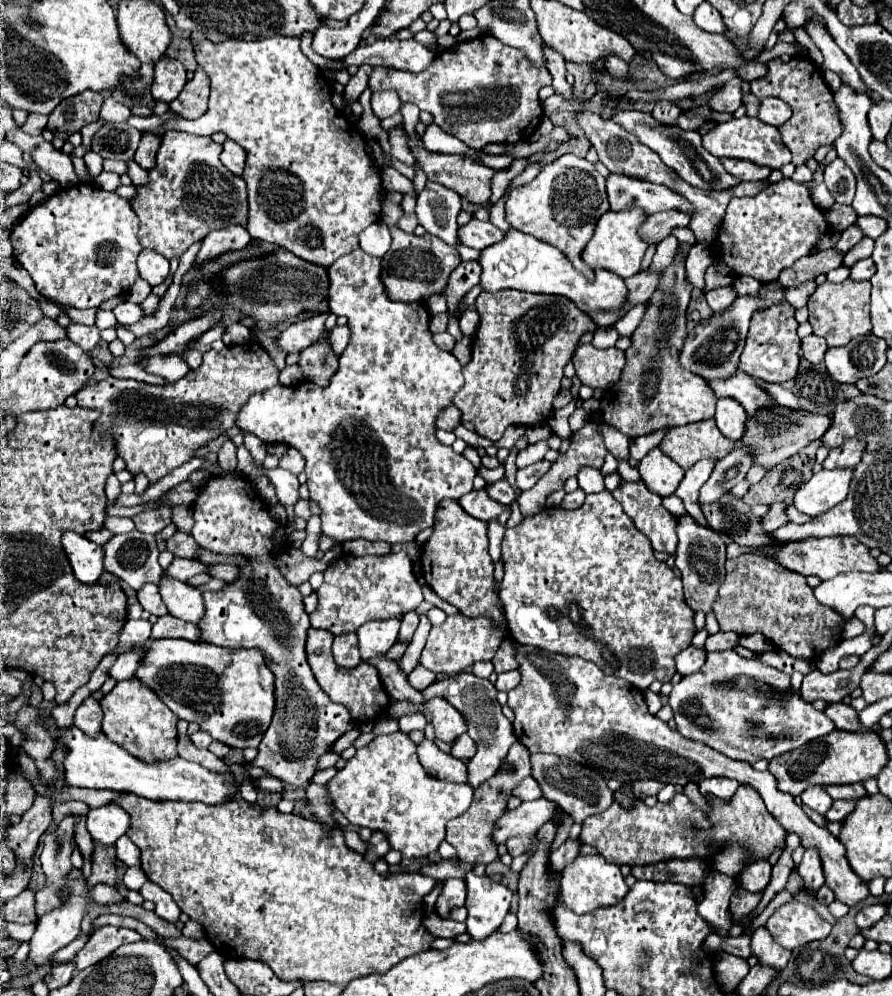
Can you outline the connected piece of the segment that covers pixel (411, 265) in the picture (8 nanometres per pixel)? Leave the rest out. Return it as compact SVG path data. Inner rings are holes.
M380 197L380 205L382 205L382 213L380 219L390 227L392 233L392 247L388 249L388 253L382 257L382 273L384 273L384 285L388 291L388 297L392 301L406 301L406 303L424 303L430 295L442 293L448 285L448 277L450 273L460 265L460 255L456 251L456 247L446 245L444 241L440 241L434 235L424 235L424 237L416 237L416 235L408 235L402 229L396 227L396 221L400 219L400 215L404 213L400 205L392 203L386 197Z

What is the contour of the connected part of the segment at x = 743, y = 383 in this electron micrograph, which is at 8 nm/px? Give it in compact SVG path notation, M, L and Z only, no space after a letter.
M736 371L732 377L726 379L706 379L706 383L718 399L720 397L736 399L744 407L748 419L752 419L762 407L776 405L774 399L762 389L762 385L754 381L750 375L744 375L742 371Z

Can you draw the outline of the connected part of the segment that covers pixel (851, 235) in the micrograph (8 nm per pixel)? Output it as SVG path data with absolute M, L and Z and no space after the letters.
M850 225L846 231L840 233L840 241L836 243L836 249L842 251L842 253L846 253L846 251L850 251L850 249L860 241L860 239L862 239L860 229L858 229L856 225Z

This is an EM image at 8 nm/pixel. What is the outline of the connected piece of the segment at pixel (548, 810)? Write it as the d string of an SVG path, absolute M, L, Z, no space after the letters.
M542 797L536 799L536 801L522 803L520 807L512 809L512 811L506 811L498 819L498 823L492 831L492 841L496 845L500 845L506 839L516 837L516 835L530 839L542 827L542 823L546 823L554 815L556 809L558 807L552 801L542 799Z

